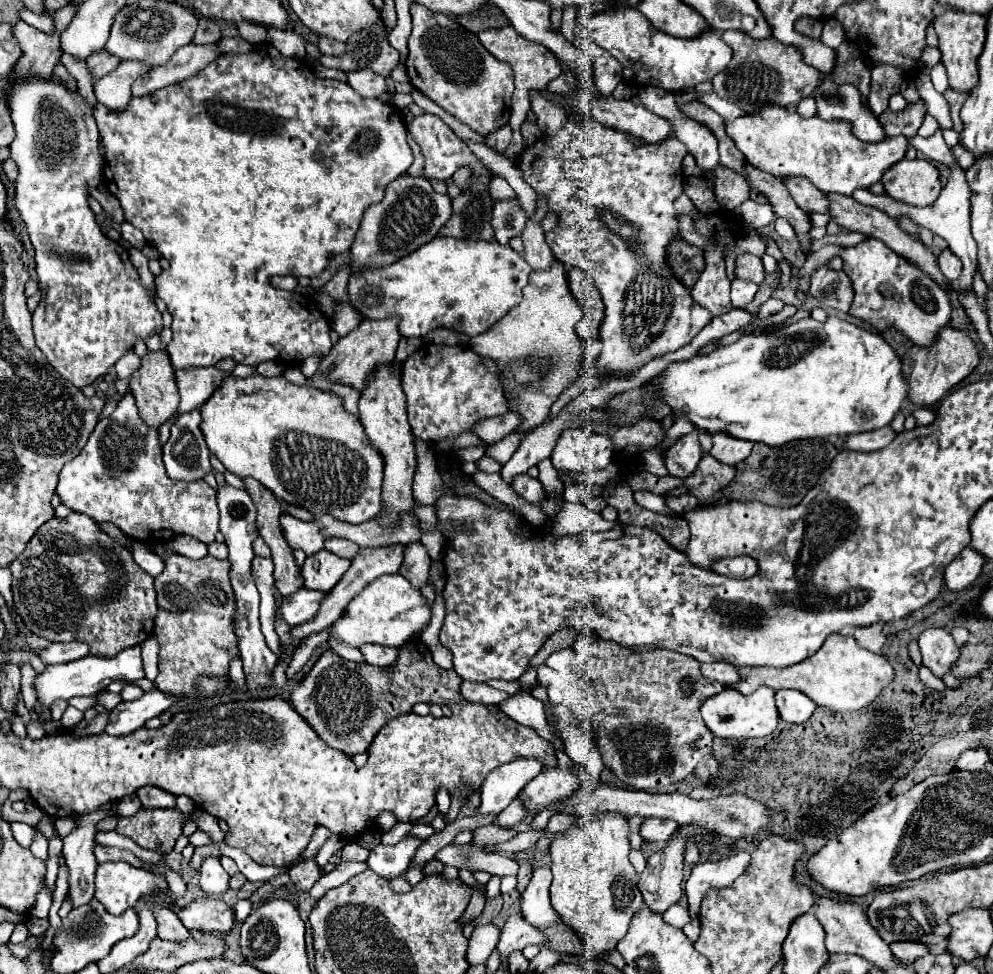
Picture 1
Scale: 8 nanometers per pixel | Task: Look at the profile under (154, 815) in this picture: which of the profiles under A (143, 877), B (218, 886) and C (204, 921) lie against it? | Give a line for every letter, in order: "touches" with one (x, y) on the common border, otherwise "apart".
A: apart
B: apart
C: apart

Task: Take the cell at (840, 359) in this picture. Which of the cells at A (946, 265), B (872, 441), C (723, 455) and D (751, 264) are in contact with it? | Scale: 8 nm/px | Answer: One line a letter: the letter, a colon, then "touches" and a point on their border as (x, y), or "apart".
A: apart
B: touches (866, 431)
C: touches (733, 437)
D: apart

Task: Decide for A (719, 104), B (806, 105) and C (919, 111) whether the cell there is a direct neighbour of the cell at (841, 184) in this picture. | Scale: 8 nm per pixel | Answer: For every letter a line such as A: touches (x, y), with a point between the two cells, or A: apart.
A: touches (736, 119)
B: touches (803, 116)
C: touches (896, 135)

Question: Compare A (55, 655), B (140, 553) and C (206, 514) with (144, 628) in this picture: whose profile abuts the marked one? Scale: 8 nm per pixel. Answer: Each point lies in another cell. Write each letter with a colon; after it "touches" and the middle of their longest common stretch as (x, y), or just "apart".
A: touches (74, 640)
B: touches (140, 566)
C: touches (86, 514)

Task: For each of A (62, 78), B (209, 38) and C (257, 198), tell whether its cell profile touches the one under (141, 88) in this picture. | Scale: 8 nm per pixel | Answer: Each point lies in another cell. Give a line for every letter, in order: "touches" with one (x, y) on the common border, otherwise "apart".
A: apart
B: touches (203, 45)
C: touches (176, 82)

